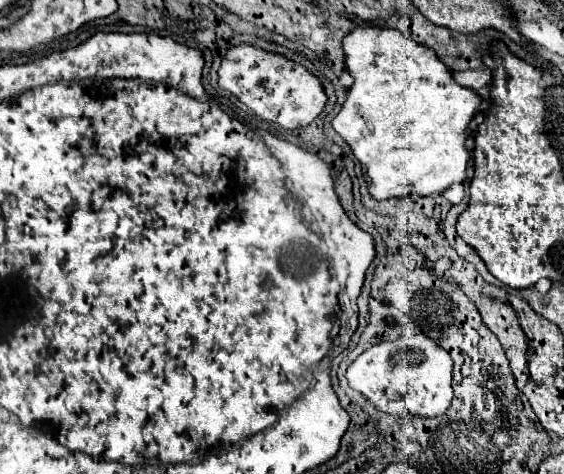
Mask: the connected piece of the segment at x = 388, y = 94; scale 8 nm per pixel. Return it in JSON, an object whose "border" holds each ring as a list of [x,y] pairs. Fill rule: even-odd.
{"border":[[[355,28],[341,46],[353,86],[331,126],[361,162],[371,196],[375,200],[407,194],[431,196],[441,194],[451,184],[461,184],[469,160],[463,132],[481,98],[459,86],[433,50],[419,46],[399,30]]]}

